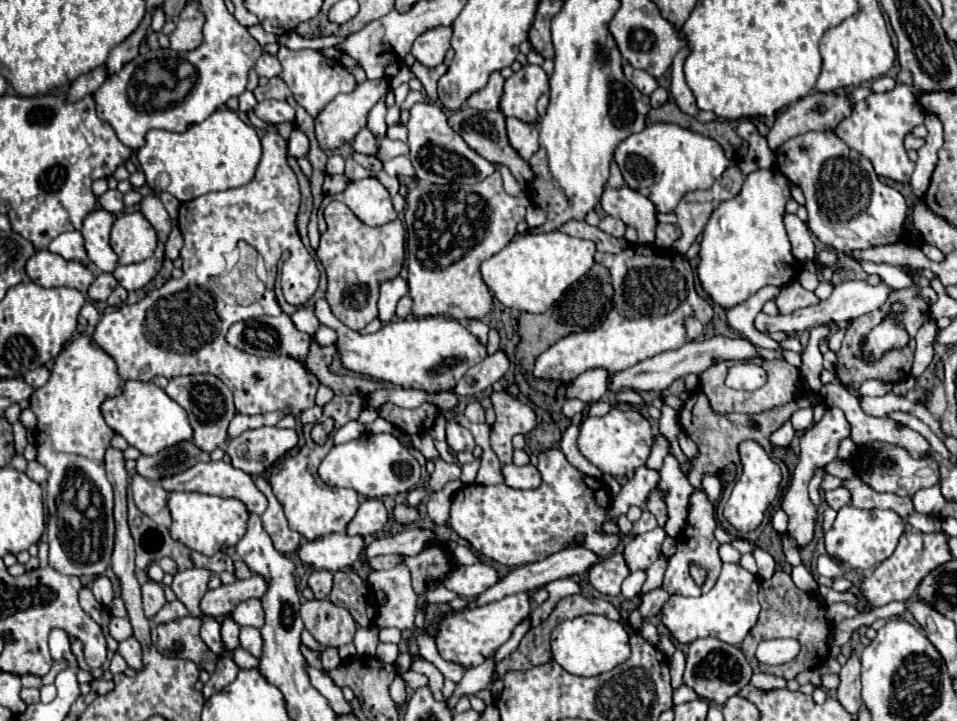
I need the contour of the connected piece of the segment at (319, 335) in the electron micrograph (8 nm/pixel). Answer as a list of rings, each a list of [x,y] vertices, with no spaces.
[[[321,325],[321,327],[319,327],[319,331],[315,333],[315,341],[317,341],[319,345],[333,345],[333,343],[337,341],[337,335],[335,335],[335,331],[333,331],[333,329],[329,329],[329,327]]]

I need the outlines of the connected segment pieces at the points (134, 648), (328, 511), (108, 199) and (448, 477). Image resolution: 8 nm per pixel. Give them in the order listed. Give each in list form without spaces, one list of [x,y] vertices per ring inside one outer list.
[[[129,637],[129,639],[121,641],[117,651],[121,653],[121,657],[127,661],[127,665],[131,669],[139,671],[143,667],[143,663],[141,663],[141,645],[139,645],[139,641],[135,637]]]
[[[311,425],[303,427],[303,435],[307,439],[307,445],[297,453],[297,457],[291,457],[291,459],[287,457],[281,467],[273,469],[269,483],[273,487],[275,497],[285,509],[289,527],[299,535],[303,535],[307,541],[313,541],[329,533],[343,533],[347,529],[347,523],[355,517],[359,509],[359,495],[353,489],[337,489],[319,481],[317,467],[333,447],[333,439],[329,437],[323,445],[317,445],[311,439]]]
[[[107,189],[101,197],[99,197],[99,203],[105,211],[117,215],[123,211],[123,195],[117,191],[117,189]]]
[[[437,459],[437,461],[435,461],[435,471],[433,471],[433,475],[431,475],[429,485],[431,485],[433,491],[437,491],[437,489],[441,489],[445,483],[449,483],[449,481],[453,481],[453,479],[459,479],[459,475],[461,475],[461,467],[459,467],[457,463],[445,463],[443,459]]]

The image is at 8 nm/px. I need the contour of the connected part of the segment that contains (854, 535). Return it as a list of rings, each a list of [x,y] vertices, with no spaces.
[[[845,505],[837,511],[837,519],[833,527],[825,533],[827,553],[849,569],[871,569],[885,561],[897,547],[899,537],[905,531],[905,523],[895,511],[881,509],[857,509],[853,505]]]

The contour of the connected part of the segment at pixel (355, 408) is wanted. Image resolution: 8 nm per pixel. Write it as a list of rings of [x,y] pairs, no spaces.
[[[341,395],[333,397],[325,407],[323,413],[335,421],[335,429],[345,425],[347,421],[353,421],[359,417],[363,409],[363,397],[359,395]]]

